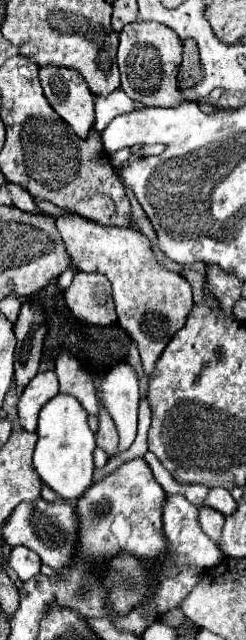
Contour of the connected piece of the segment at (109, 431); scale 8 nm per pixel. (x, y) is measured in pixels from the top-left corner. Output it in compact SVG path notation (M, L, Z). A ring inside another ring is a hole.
M99 399L99 431L97 431L97 445L111 457L117 447L117 429L111 421L109 413L103 409L103 403Z

